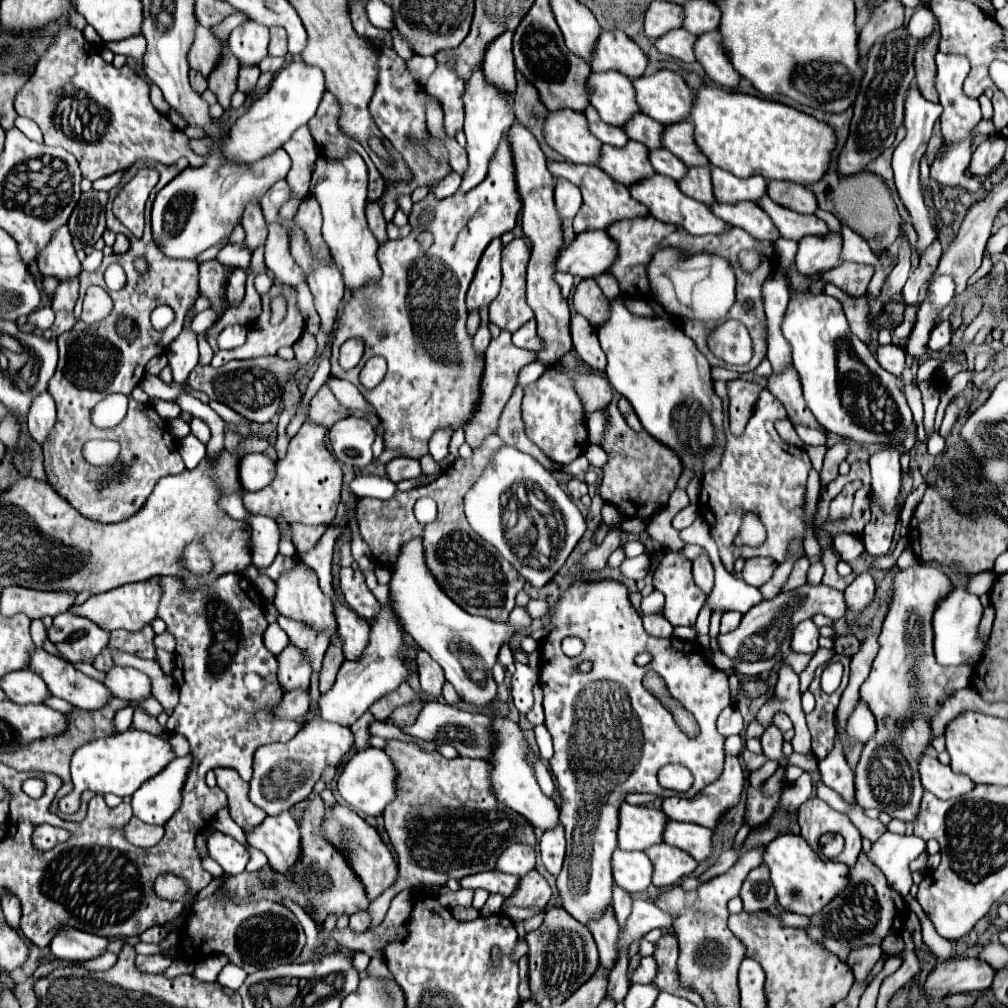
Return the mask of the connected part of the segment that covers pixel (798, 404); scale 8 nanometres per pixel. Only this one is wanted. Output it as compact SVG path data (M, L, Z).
M791 364L785 366L781 374L771 372L767 376L767 390L777 396L777 400L785 406L793 424L805 424L821 430L817 420L813 418L813 414L809 414L809 408L805 406L805 398L801 394L801 380L797 378L797 370L793 370Z

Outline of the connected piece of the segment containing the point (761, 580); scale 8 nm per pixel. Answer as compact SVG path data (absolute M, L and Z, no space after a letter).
M756 557L745 560L745 568L743 568L743 580L749 584L749 586L763 586L765 582L769 582L769 578L773 576L775 568L778 563L771 558Z

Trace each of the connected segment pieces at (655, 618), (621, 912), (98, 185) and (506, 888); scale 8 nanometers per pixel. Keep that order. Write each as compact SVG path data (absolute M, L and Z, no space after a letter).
M643 614L643 626L651 636L669 638L673 634L673 626L663 614Z
M615 886L613 888L613 910L615 910L615 918L617 918L621 930L625 928L627 916L631 914L631 904L633 904L631 894L625 892L625 890L621 890L619 886Z
M119 170L117 174L109 174L109 176L105 176L105 178L99 178L97 182L93 182L93 188L95 190L111 190L111 188L115 188L115 186L119 186L121 184L121 180L123 180L123 172Z
M477 872L477 874L471 874L469 878L459 880L461 888L471 888L471 890L485 888L487 892L499 892L505 898L513 894L513 890L517 888L517 882L519 882L517 876L509 876L501 872Z

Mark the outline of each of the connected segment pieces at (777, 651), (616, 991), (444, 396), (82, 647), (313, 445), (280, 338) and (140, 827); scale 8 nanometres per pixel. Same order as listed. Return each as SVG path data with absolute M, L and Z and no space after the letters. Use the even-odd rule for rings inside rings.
M805 584L801 588L777 594L771 600L763 600L761 604L753 606L741 620L739 628L719 636L719 648L723 654L733 658L733 662L781 662L783 656L789 652L789 642L793 636L793 628L813 618L815 614L823 614L833 622L841 620L847 612L845 596L839 590L833 590L825 584Z
M629 948L619 952L619 962L615 964L615 968L609 974L609 986L607 986L607 994L609 998L613 998L615 1002L623 1000L627 996L629 990L629 982L627 982L627 964L629 964Z
M503 136L501 144L499 144L499 148L497 148L497 154L493 156L493 160L491 160L491 164L489 164L489 174L487 174L485 182L481 182L481 186L473 188L473 190L467 192L467 194L453 194L453 196L443 198L443 200L435 198L433 194L427 194L421 202L413 204L411 214L409 214L409 224L413 226L411 234L409 234L407 238L401 238L401 240L389 240L389 242L385 242L385 244L379 246L379 250L377 250L377 260L379 260L381 270L383 270L381 278L379 278L379 280L369 280L365 286L353 290L349 302L345 304L343 314L341 314L341 318L339 318L337 332L335 332L335 336L333 336L333 348L331 348L331 374L333 374L335 378L343 378L343 380L349 380L351 384L355 384L355 386L359 388L359 392L363 394L363 398L367 400L367 404L371 404L371 406L375 408L377 416L381 418L381 426L383 426L383 430L385 430L385 434L383 434L385 450L399 450L401 456L419 460L421 456L425 456L425 454L429 452L427 444L429 444L429 438L433 436L435 430L443 430L443 428L449 428L451 432L463 430L463 428L469 424L469 420L473 418L473 414L477 412L477 404L479 404L479 398L481 398L481 378L483 378L483 370L485 370L485 358L483 358L483 356L477 358L477 350L473 350L473 340L471 340L471 334L467 332L467 326L465 326L465 324L467 324L465 292L467 292L467 288L469 288L469 284L471 284L471 280L473 280L475 268L477 268L477 264L479 264L479 258L481 258L485 246L487 246L493 238L499 238L503 232L513 230L519 212L521 212L521 200L519 200L519 194L517 194L517 188L515 188L515 182L513 182L513 158L511 158L511 152L509 152L509 142L507 142L507 138ZM425 204L433 208L433 212L435 212L435 220L433 220L431 224L427 224L425 228L419 228L419 226L417 226L417 218L419 218L419 212L421 212L421 208L423 208ZM423 232L431 232L431 234L433 234L433 244L431 244L427 250L425 250L425 248L419 244L419 240L417 240L419 234L423 234ZM349 338L361 338L361 340L365 342L365 354L363 354L361 362L359 362L353 370L343 370L343 368L339 368L339 364L337 364L337 356L339 356L339 348L341 348L341 344L343 344L345 340L349 340ZM371 356L383 356L383 358L387 360L387 376L385 376L385 380L383 380L377 388L367 390L367 388L363 388L363 386L359 384L359 370L365 366L365 362L367 362Z
M69 612L53 618L49 628L49 640L55 644L59 654L71 662L89 662L107 646L109 634L87 618L73 616Z
M305 422L297 436L289 442L287 454L277 462L277 474L271 484L257 492L245 492L243 502L251 514L269 516L273 520L283 518L285 522L301 524L331 524L337 512L341 494L341 468L325 448L327 428Z
M273 286L271 292L265 294L265 296L261 296L261 298L263 298L263 312L261 312L259 320L255 322L255 326L249 328L247 342L245 342L243 346L239 346L239 348L233 348L233 350L219 350L214 354L210 363L211 366L219 368L224 364L227 364L227 362L235 360L235 358L261 358L261 356L273 356L273 354L277 354L277 350L279 350L281 346L293 346L293 344L297 342L297 338L303 334L303 318L301 318L299 310L297 310L295 294L293 294L289 288ZM275 296L283 296L283 298L287 298L287 316L285 316L285 320L283 320L281 324L271 326L271 324L269 324L269 316L271 316L271 308L269 308L269 304L271 304L271 298L275 298Z
M131 818L129 824L125 824L123 828L125 838L139 848L151 848L155 846L161 838L163 838L163 826L153 826L147 822L141 822L139 818Z

